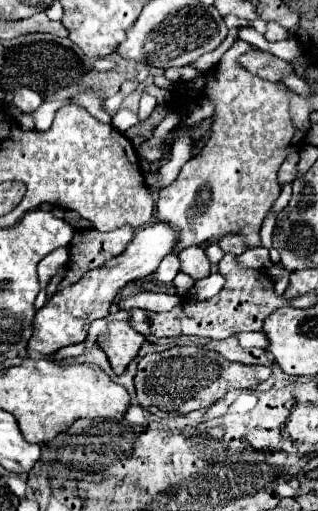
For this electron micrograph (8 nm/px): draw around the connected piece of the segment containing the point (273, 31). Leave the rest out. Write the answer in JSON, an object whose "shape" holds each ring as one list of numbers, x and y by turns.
{"shape":[[267,22,267,32,265,32,265,38,269,42,277,42,277,40,287,40,289,38,289,32,279,26,277,22]]}

